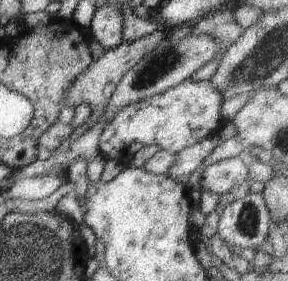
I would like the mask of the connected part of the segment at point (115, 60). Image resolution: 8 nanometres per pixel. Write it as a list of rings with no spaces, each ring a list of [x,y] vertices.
[[[169,28],[161,33],[157,30],[140,40],[122,41],[116,48],[106,49],[95,61],[91,62],[91,65],[85,71],[81,72],[72,81],[70,87],[66,89],[65,100],[62,101],[62,105],[76,107],[79,103],[88,103],[93,113],[104,113],[121,78],[134,65],[137,65],[137,62],[141,61],[148,51],[156,48],[160,38],[165,38],[166,32],[169,32]]]

